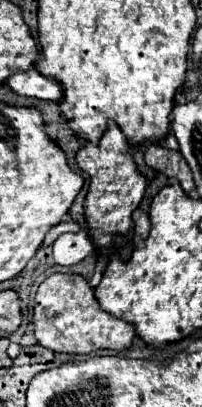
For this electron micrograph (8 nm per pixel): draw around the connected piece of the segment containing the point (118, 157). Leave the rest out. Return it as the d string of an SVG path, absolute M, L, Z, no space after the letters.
M109 122L109 128L99 144L89 142L77 152L77 164L91 176L91 186L85 198L85 220L89 224L89 234L99 250L113 250L115 238L103 236L125 236L133 230L131 214L141 204L147 180L137 172L133 156L129 154L129 144L115 122Z

